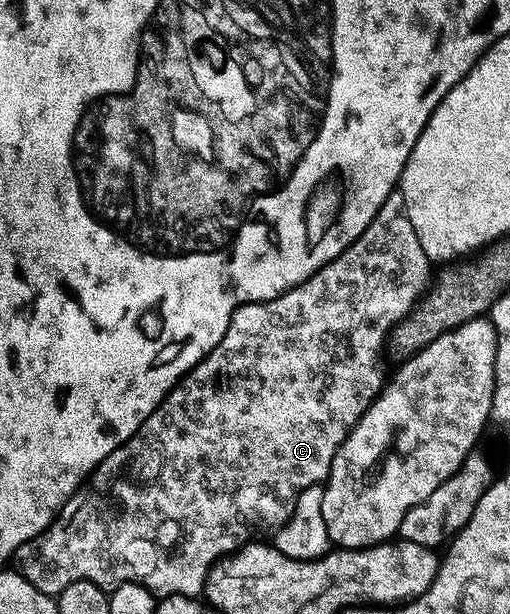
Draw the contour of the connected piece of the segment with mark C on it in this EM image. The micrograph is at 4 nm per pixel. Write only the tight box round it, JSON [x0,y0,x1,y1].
[16,191,432,598]

